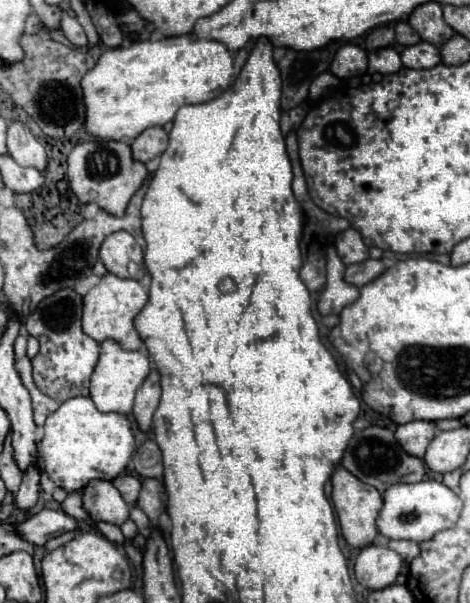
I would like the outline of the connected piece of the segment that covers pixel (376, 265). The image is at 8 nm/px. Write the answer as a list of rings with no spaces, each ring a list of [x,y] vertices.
[[[371,259],[365,260],[365,262],[359,262],[359,264],[351,264],[347,266],[345,270],[345,280],[355,284],[357,288],[361,288],[363,284],[369,284],[371,280],[375,280],[379,274],[383,274],[385,266],[381,260]]]

